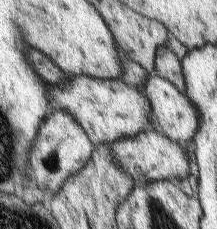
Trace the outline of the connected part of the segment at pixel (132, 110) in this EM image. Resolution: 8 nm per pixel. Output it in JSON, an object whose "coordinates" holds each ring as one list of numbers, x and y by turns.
{"coordinates":[[78,75,63,83,51,84,48,90,55,109,69,113,77,121,77,125,83,127,85,135,94,146,111,146,121,138,133,137,151,129,151,105,147,103,145,93,141,88,131,87,121,79,107,81]]}

